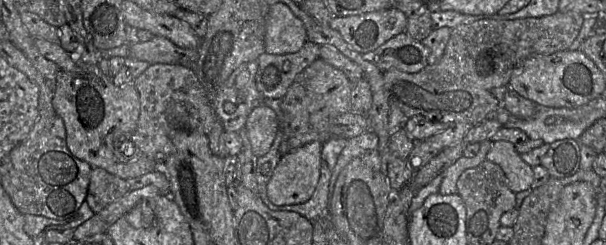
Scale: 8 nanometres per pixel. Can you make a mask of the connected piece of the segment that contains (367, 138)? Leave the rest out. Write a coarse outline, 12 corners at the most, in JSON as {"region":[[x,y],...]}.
{"region":[[368,130],[348,140],[332,170],[330,196],[340,172],[352,159],[382,170],[379,139]]}

